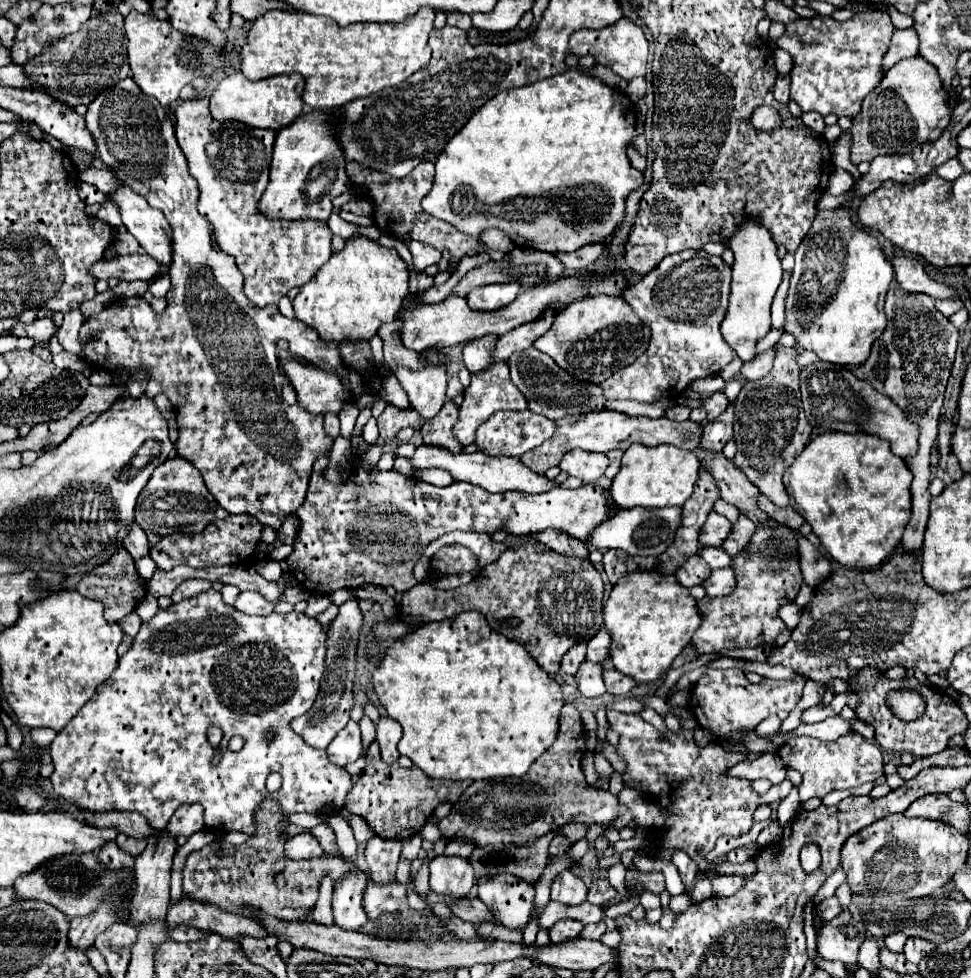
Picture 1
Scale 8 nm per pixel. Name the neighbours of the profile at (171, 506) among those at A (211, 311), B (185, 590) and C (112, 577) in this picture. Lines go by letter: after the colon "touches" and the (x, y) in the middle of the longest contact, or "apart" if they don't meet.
A: touches (201, 476)
B: apart
C: apart

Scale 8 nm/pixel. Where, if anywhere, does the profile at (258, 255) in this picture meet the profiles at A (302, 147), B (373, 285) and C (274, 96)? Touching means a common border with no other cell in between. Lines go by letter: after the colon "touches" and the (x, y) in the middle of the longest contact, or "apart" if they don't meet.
A: touches (265, 190)
B: touches (317, 271)
C: touches (235, 120)

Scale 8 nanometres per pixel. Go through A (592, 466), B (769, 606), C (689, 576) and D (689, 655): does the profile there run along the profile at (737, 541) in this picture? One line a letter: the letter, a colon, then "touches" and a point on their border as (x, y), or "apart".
A: apart
B: touches (748, 543)
C: apart
D: apart

